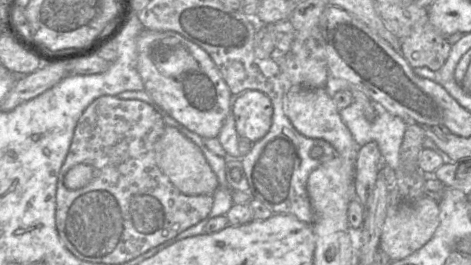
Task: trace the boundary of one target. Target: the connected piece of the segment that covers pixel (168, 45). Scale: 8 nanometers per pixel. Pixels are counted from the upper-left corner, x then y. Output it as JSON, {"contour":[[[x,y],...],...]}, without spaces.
{"contour":[[[143,29],[136,43],[137,71],[144,91],[171,117],[203,139],[217,137],[231,112],[232,94],[209,54],[175,31]]]}

